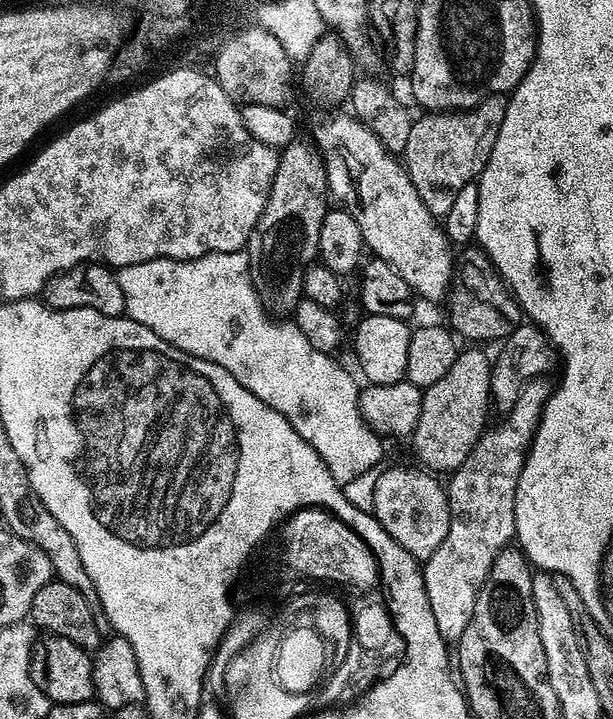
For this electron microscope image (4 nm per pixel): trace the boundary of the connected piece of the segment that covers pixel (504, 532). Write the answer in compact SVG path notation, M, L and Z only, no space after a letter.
M537 378L529 380L520 391L518 402L514 404L511 411L506 414L508 420L504 424L504 428L496 428L481 436L480 441L474 446L474 450L470 450L470 454L466 458L466 462L462 462L462 466L458 466L455 472L451 473L450 479L447 481L446 491L448 493L448 505L450 506L450 530L446 530L446 538L442 542L442 546L438 546L438 550L434 550L434 554L430 554L428 560L423 561L422 571L424 573L424 585L426 586L426 598L430 598L430 610L434 610L434 622L438 622L438 634L442 634L445 642L453 642L452 640L464 640L468 628L472 625L472 615L474 614L474 606L478 602L478 594L482 590L482 586L486 582L486 578L490 574L490 570L494 566L494 560L498 558L498 554L502 549L509 547L513 543L516 534L516 491L518 490L518 478L522 474L522 466L528 457L528 449L532 446L532 440L536 437L536 428L540 424L540 416L544 412L546 402L552 396L553 385L547 384L547 379Z

